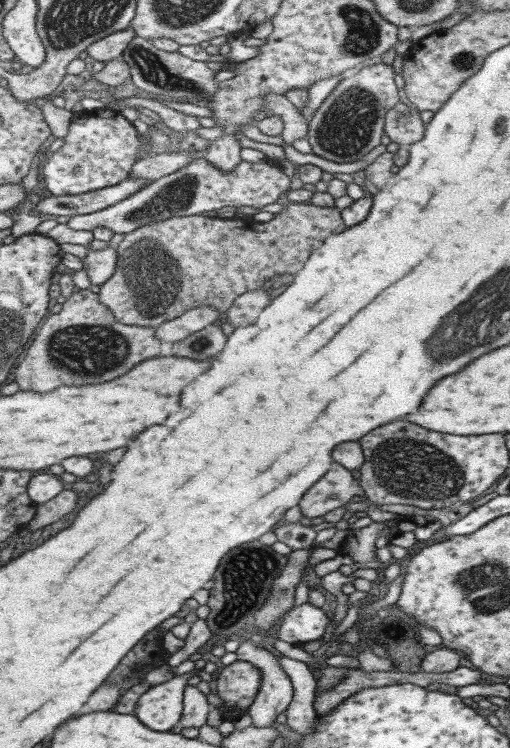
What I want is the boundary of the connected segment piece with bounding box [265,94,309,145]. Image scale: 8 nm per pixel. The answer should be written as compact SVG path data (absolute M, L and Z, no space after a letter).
M267 94L265 106L284 121L281 132L284 144L291 144L298 138L305 138L308 134L309 120L294 106L284 94Z

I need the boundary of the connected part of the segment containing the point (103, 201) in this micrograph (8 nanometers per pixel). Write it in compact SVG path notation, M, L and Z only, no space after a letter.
M128 177L122 182L103 189L77 195L35 199L33 209L43 218L92 214L132 196L150 181L149 178Z

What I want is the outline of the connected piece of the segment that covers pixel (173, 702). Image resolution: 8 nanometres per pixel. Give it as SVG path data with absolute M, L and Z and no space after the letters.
M176 675L165 683L151 686L139 699L135 715L156 732L169 732L179 724L183 711L183 692L189 675Z

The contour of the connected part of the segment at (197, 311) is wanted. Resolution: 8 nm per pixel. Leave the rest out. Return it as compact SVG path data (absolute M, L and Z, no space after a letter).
M210 305L193 308L182 316L155 327L155 337L161 342L175 343L184 340L193 332L212 325L221 313Z

